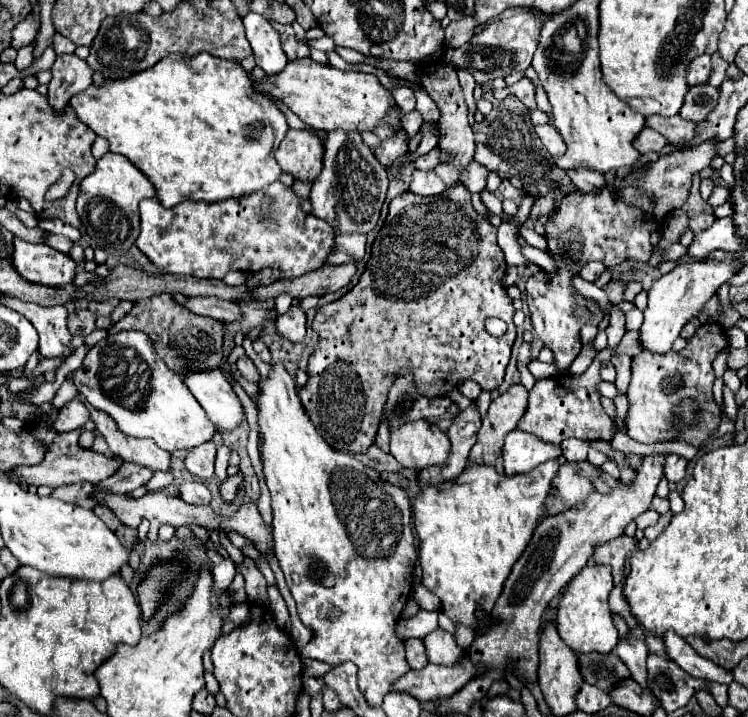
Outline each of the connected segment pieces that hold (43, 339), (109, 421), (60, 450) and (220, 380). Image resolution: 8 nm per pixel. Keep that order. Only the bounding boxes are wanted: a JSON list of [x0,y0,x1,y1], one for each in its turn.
[[4,299,70,357],[90,409,172,473],[6,429,116,489],[184,369,244,431]]

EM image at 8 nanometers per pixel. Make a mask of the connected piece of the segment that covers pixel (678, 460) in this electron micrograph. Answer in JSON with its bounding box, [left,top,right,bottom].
[664,455,688,483]

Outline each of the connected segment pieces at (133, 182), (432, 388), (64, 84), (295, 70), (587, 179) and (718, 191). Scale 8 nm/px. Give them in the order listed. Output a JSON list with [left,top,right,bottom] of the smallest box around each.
[[76,153,156,253],[300,181,516,453],[48,55,92,111],[256,59,396,131],[568,169,606,193],[708,185,730,208]]

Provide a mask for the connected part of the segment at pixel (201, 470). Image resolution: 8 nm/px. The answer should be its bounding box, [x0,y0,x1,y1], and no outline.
[186,441,216,477]

